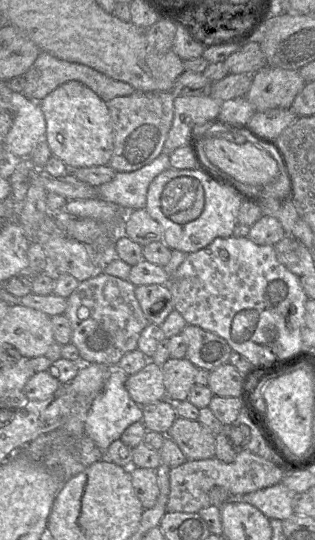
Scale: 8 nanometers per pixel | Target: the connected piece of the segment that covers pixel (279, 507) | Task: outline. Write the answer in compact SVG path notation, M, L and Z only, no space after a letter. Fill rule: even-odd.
M279 482L250 493L230 495L227 502L249 503L269 519L274 518L283 521L294 513L292 498L295 493Z

